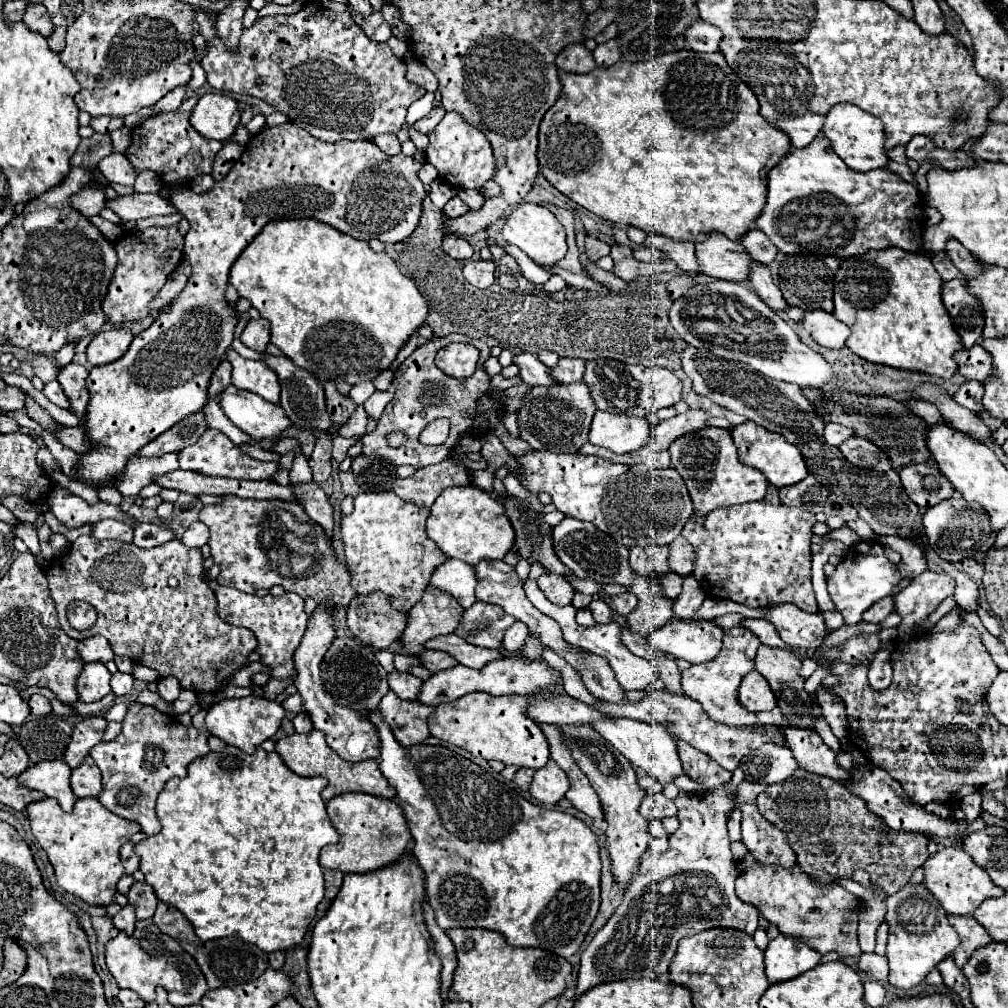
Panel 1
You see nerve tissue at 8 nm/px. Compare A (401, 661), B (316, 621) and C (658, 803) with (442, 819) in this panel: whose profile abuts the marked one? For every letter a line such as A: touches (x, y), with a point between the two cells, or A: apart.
A: apart
B: touches (377, 733)
C: apart

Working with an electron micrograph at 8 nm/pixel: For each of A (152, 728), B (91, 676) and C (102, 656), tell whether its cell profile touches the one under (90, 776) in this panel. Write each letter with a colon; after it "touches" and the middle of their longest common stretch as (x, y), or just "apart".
A: touches (100, 772)
B: apart
C: apart

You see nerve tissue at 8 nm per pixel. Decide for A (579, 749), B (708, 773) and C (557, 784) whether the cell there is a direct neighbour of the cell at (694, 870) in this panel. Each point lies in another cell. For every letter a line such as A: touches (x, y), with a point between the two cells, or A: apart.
A: touches (637, 870)
B: touches (715, 786)
C: apart

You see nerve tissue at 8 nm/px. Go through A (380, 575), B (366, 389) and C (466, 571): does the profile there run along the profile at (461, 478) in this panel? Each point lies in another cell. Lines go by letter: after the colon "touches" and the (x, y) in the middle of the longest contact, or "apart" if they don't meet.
A: touches (408, 501)
B: apart
C: apart

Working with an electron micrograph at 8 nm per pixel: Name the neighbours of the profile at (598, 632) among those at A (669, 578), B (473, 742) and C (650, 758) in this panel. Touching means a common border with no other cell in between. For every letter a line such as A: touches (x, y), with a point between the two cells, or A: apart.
A: apart
B: apart
C: apart

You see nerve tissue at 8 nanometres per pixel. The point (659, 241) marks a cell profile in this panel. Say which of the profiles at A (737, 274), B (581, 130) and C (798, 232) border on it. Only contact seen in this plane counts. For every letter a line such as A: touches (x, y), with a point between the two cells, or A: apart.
A: touches (696, 258)
B: touches (672, 238)
C: apart

